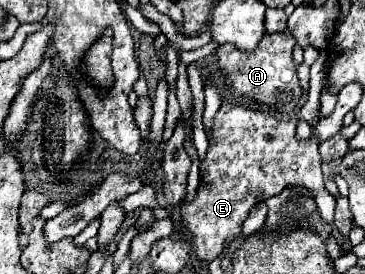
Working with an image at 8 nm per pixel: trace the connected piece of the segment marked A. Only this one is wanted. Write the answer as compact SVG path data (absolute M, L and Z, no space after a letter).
M289 30L275 32L275 34L265 32L265 36L261 38L255 50L243 52L233 44L223 44L219 46L215 58L225 78L231 84L229 90L235 96L241 96L247 102L255 102L255 104L249 104L251 108L267 106L267 108L275 108L283 116L289 116L297 108L297 102L303 94L297 78L297 66L293 62L293 46L295 46L295 38L291 36Z

